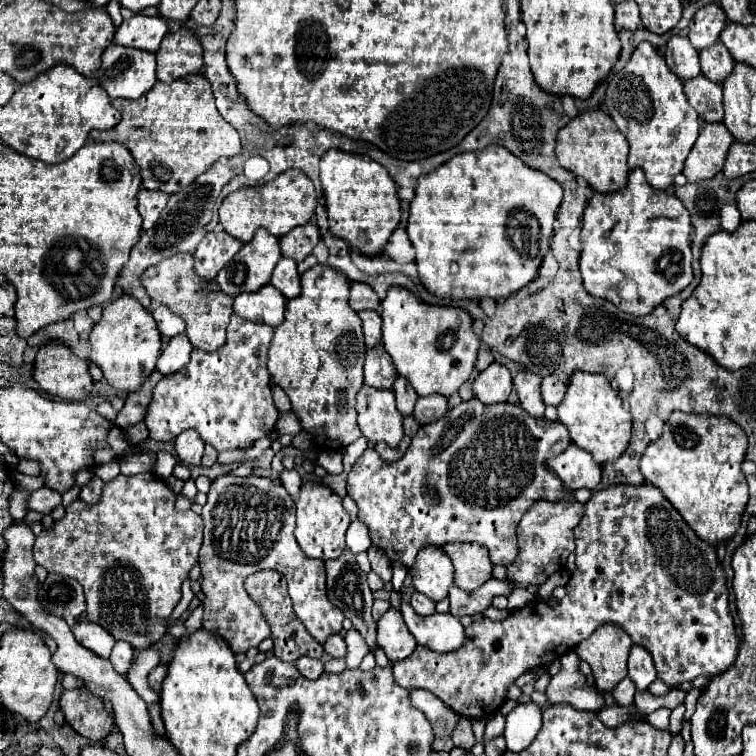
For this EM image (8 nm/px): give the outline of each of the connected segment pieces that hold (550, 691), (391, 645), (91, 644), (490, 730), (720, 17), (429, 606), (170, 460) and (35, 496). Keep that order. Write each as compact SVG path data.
M575 651L561 657L561 671L551 679L545 695L555 705L569 703L575 709L587 709L593 713L599 711L599 707L605 707L603 693L599 693L597 687L591 687L585 675L581 675Z
M393 607L377 621L377 643L391 663L407 659L417 647L415 637L409 633L401 617L401 611Z
M77 621L73 625L73 635L83 647L91 649L95 655L103 659L109 657L115 645L115 639L103 627L99 627L97 623L89 623L89 621Z
M495 713L489 721L487 721L487 729L485 729L485 741L491 741L493 737L499 737L503 735L503 729L505 729L505 717L501 713Z
M717 3L705 5L697 11L689 25L689 41L697 51L703 51L719 41L723 27L727 25L727 17Z
M413 593L411 595L411 607L419 613L419 615L431 615L431 613L435 613L435 601L431 601L429 597L425 597L423 593Z
M159 451L156 454L156 463L153 469L153 473L159 478L167 479L172 475L176 460L174 456L167 451Z
M43 487L43 489L33 491L33 493L27 497L25 507L27 507L29 511L37 511L37 513L49 515L59 503L61 503L61 493Z

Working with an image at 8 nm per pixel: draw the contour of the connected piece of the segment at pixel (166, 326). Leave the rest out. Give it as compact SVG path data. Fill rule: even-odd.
M159 305L159 307L155 307L155 311L151 311L151 315L155 317L161 335L167 337L167 339L171 339L171 337L175 337L175 335L179 335L179 333L185 331L183 319L179 315L175 315L169 307Z

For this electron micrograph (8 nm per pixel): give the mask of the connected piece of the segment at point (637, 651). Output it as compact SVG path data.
M639 645L631 647L631 651L629 651L629 677L633 679L633 683L637 685L639 691L645 691L657 679L657 671L653 667L651 653L647 653L645 647L639 647Z

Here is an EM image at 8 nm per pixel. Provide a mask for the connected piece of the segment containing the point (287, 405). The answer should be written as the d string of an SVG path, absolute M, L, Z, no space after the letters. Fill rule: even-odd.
M273 385L273 397L275 397L275 405L277 405L277 409L281 413L289 413L291 411L291 401L289 401L289 397L285 395L285 391L281 387Z

